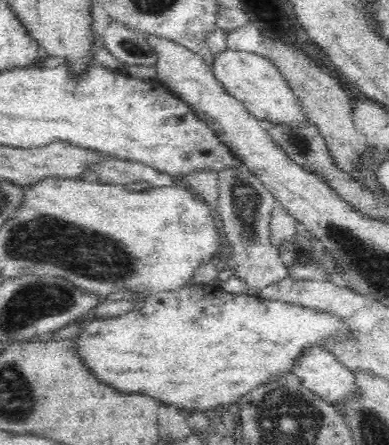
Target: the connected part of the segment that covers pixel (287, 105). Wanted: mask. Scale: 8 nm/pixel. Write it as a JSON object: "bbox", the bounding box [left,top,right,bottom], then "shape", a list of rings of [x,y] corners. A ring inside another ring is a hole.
{"bbox":[211,48,304,123],"shape":[[[223,48],[219,52],[213,52],[213,62],[211,62],[211,74],[217,83],[223,87],[224,92],[235,98],[251,117],[259,121],[267,120],[271,123],[299,123],[304,120],[304,113],[299,102],[290,92],[289,85],[269,62],[269,59],[257,55],[254,52],[245,52],[233,48]]]}

